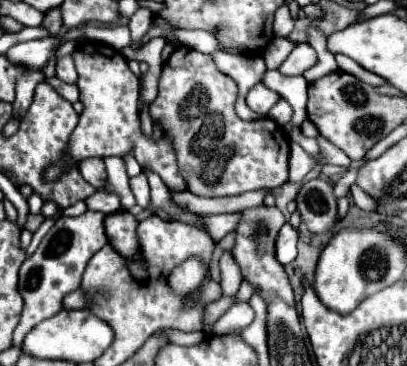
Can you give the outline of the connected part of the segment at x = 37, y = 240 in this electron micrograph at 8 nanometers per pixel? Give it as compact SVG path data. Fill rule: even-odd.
M58 208L58 212L53 217L45 218L43 223L40 225L38 230L33 234L32 240L30 245L26 249L26 257L28 258L35 252L35 250L38 248L39 244L41 243L41 240L47 234L47 232L51 229L51 227L56 222L55 220L58 219L62 215L62 209Z

